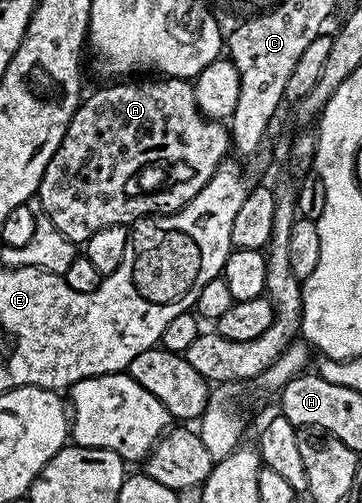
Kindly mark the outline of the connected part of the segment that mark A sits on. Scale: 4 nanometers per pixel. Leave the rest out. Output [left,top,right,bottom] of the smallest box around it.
[37,76,233,246]

